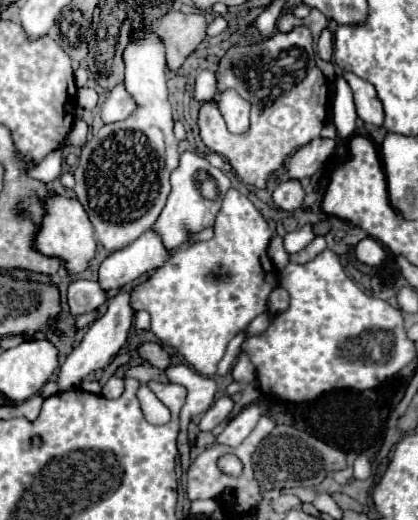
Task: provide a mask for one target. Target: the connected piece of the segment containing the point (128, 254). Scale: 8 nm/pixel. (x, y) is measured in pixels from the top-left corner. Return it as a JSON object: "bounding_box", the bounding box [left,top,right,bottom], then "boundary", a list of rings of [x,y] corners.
{"bounding_box":[99,231,171,291],"boundary":[[[145,231],[137,241],[119,251],[113,251],[101,263],[99,283],[105,291],[119,289],[165,265],[169,257],[171,253],[163,245],[161,235],[155,231]]]}

